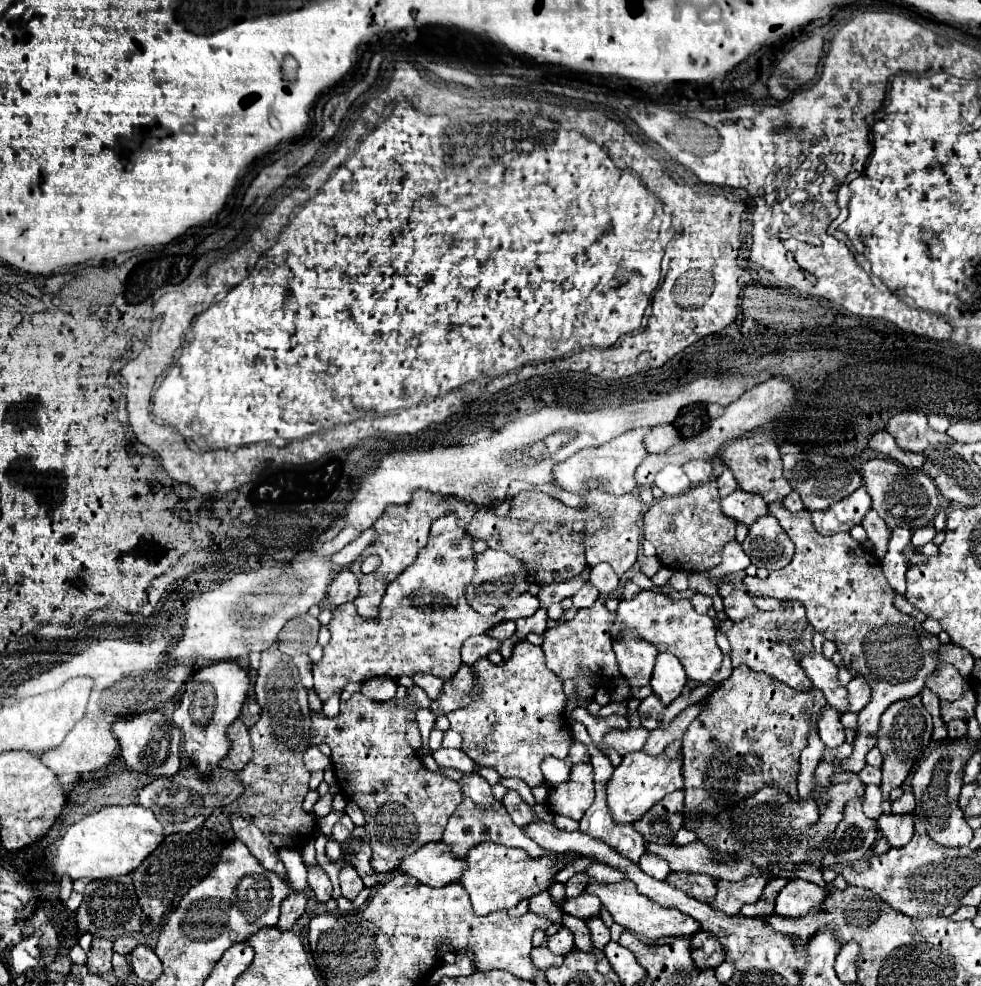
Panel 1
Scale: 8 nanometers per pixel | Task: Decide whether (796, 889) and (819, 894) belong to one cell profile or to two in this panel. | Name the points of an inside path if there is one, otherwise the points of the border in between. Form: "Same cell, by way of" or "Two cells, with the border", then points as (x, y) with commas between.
Same cell, by way of (808, 890)

